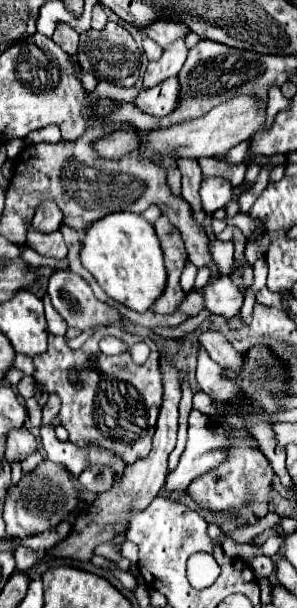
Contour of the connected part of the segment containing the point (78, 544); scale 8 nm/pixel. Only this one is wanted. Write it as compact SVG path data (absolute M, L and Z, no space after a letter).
M165 357L159 359L159 367L161 367L161 375L163 375L163 403L161 403L161 411L159 411L159 419L157 419L157 427L155 427L151 453L145 459L141 459L133 465L127 465L123 477L119 477L119 481L113 485L113 489L97 495L93 499L93 503L89 503L83 509L83 513L77 515L77 519L73 523L73 533L63 543L59 543L55 549L51 549L49 555L73 557L79 561L91 559L93 549L97 545L101 545L105 541L113 541L115 533L123 533L129 525L131 513L145 509L149 505L149 501L153 501L157 497L157 493L161 491L161 485L163 485L165 475L167 475L167 457L175 449L175 439L177 439L181 385L179 385L177 369Z

